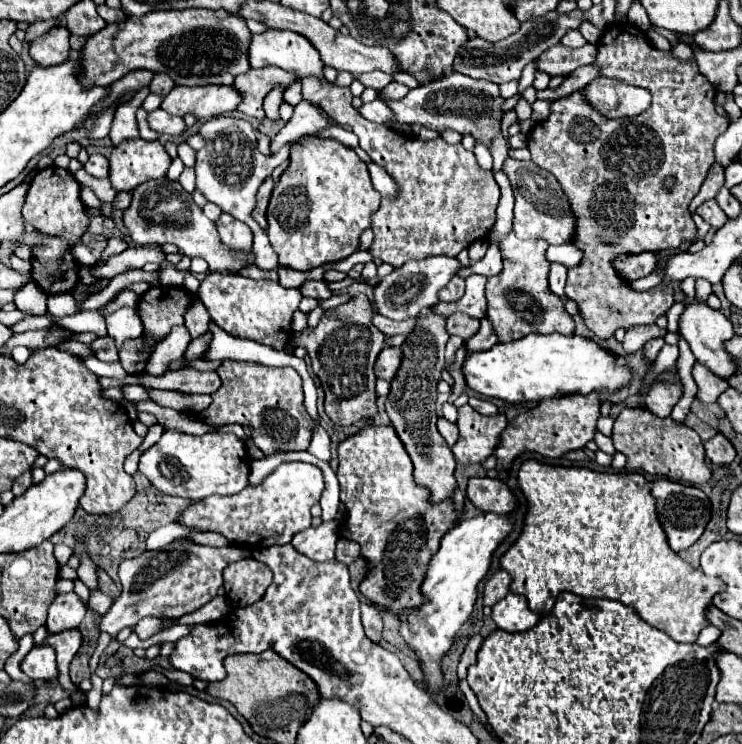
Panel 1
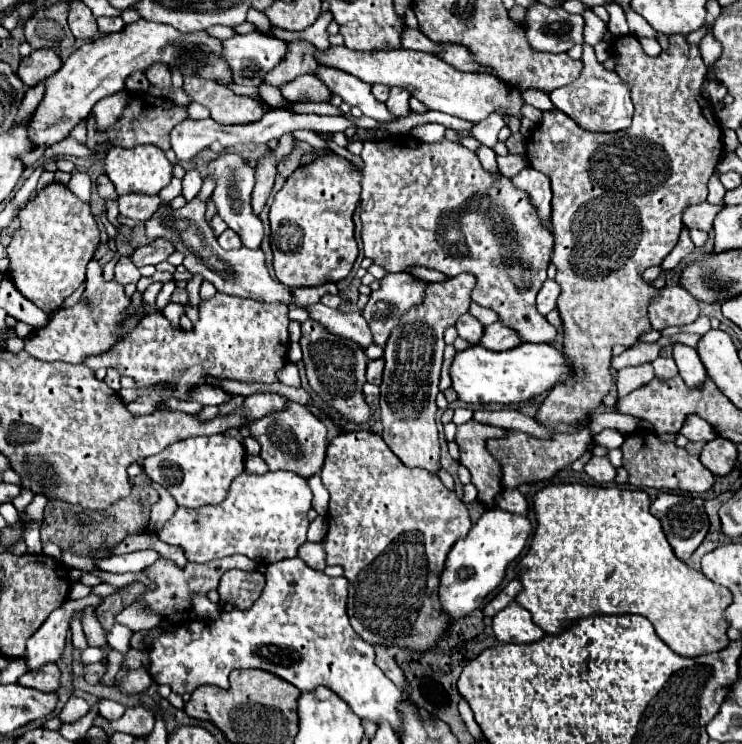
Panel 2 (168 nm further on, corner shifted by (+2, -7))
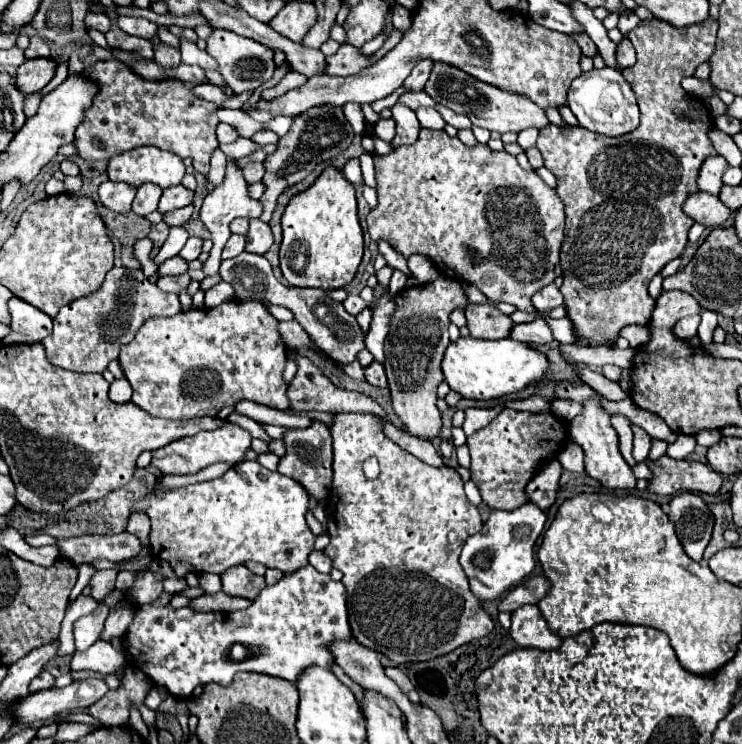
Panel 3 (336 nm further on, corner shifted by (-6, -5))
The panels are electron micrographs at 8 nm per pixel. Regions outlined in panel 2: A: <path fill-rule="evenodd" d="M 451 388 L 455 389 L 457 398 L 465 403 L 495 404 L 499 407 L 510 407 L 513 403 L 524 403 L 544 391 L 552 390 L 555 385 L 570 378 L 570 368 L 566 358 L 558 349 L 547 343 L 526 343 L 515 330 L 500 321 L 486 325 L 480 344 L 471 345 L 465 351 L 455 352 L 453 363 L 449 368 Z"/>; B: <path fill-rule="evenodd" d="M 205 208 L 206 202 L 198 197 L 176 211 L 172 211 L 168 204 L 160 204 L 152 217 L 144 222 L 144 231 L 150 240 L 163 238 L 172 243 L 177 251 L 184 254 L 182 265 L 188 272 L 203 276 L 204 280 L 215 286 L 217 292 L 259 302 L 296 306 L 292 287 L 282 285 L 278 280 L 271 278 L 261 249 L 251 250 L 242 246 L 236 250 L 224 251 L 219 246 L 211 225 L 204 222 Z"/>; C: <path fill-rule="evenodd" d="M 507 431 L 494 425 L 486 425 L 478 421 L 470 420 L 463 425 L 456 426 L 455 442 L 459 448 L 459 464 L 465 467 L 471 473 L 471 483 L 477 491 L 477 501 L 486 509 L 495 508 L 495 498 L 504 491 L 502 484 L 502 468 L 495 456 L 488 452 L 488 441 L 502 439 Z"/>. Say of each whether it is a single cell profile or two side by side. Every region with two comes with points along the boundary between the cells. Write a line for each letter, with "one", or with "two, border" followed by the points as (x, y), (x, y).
A: two, border (523, 342), (513, 348), (503, 350), (492, 350), (480, 344)
B: one
C: one

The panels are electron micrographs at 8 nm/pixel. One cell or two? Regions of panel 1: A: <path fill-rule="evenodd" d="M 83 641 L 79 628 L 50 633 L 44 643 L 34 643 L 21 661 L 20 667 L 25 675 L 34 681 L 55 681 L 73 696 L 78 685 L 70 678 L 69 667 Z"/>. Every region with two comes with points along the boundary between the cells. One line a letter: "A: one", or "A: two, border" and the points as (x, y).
A: two, border (43, 643), (47, 643), (55, 652), (56, 679)

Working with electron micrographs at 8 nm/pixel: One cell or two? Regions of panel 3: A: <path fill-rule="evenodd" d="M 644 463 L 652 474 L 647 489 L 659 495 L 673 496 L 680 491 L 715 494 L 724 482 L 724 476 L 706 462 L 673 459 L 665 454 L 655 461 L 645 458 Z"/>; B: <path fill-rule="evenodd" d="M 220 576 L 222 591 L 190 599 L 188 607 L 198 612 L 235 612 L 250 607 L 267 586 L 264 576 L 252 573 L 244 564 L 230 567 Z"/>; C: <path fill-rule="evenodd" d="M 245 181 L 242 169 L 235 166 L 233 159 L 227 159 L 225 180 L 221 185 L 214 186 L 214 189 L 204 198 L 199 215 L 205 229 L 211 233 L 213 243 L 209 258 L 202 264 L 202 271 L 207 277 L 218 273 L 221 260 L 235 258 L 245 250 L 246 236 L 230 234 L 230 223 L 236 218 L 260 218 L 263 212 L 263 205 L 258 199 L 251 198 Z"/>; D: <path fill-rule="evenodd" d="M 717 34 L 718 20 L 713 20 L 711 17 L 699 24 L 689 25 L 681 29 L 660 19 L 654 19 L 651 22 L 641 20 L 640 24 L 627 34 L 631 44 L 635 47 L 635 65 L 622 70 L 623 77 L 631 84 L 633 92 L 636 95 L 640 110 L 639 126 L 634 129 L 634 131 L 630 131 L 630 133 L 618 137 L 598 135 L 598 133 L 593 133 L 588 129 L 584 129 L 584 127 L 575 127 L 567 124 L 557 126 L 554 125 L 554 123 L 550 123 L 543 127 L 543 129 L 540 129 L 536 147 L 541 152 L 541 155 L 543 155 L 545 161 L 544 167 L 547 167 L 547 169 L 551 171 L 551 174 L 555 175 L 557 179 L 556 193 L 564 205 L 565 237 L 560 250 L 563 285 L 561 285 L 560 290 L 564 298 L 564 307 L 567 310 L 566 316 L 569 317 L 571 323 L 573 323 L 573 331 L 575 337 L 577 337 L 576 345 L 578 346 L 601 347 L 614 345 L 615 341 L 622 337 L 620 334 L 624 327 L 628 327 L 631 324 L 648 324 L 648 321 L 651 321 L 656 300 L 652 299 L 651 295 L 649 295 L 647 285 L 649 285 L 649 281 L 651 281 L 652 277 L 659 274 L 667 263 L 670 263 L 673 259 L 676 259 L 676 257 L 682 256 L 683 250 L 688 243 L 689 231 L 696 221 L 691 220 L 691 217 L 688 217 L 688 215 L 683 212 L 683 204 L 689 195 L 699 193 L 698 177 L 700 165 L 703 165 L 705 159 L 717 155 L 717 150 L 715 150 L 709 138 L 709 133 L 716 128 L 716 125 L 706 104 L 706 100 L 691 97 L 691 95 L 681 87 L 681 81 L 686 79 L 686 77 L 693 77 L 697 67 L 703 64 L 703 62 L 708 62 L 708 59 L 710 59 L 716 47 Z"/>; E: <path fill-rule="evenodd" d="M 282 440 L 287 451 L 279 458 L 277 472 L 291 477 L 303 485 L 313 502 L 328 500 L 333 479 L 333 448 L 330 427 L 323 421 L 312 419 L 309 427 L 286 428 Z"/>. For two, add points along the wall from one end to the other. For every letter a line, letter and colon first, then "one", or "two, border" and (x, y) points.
A: one
B: two, border (222, 591), (228, 595), (248, 598), (251, 601)
C: two, border (230, 234), (222, 248), (222, 259)
D: one
E: one

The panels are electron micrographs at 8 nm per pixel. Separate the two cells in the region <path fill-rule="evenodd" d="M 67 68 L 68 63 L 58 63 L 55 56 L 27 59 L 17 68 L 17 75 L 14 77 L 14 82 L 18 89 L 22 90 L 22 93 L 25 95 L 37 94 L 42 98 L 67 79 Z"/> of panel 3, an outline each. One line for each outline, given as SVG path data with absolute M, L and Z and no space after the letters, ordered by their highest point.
M55 56L27 59L17 68L15 85L25 95L37 94L37 91L41 91L53 79L57 67Z
M59 62L53 79L51 79L51 81L49 81L49 83L47 83L47 85L45 85L43 89L41 89L41 91L37 91L37 95L41 96L42 98L47 95L47 93L49 93L50 91L53 91L53 89L60 85L60 83L63 83L63 81L65 81L65 79L67 79L68 77L67 68L68 63Z

